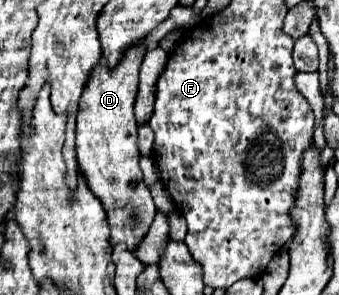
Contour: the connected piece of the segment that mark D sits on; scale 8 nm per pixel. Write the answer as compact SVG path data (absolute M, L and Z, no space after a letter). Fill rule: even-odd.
M139 40L129 48L129 56L125 56L117 68L105 68L105 62L97 64L93 76L89 76L85 92L81 94L77 112L77 162L89 188L103 202L111 226L111 244L125 242L131 252L147 234L157 212L139 168L141 154L137 148L137 122L133 114L143 58L145 40ZM133 220L137 220L137 226L131 224Z

